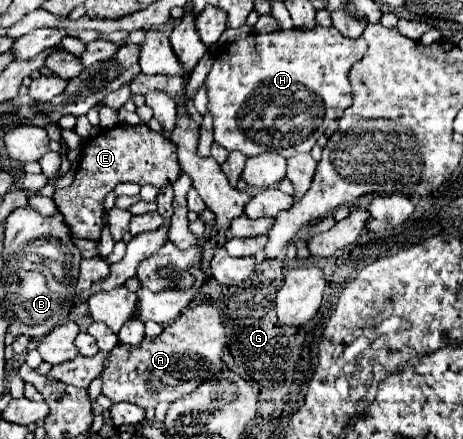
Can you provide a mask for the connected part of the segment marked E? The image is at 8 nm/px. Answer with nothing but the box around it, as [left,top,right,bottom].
[53,124,181,240]

